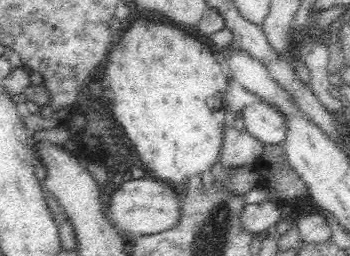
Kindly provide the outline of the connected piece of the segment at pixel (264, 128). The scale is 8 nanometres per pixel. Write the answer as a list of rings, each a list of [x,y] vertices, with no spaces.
[[[259,100],[241,112],[241,122],[246,131],[263,144],[281,144],[286,137],[284,116],[271,105]]]

